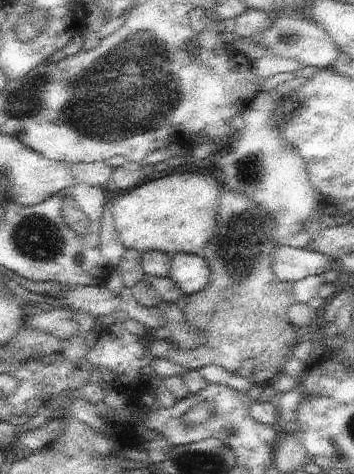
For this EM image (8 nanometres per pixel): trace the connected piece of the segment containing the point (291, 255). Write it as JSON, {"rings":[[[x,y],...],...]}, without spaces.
{"rings":[[[279,245],[273,254],[271,270],[281,282],[298,282],[312,275],[322,275],[331,270],[333,258],[316,251],[312,246],[296,248]]]}

